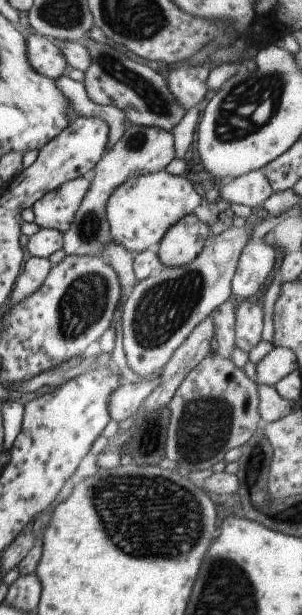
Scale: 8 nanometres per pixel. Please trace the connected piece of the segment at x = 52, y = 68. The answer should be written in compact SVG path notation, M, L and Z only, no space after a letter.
M26 34L28 60L32 68L51 79L69 75L71 67L53 39L37 34Z

